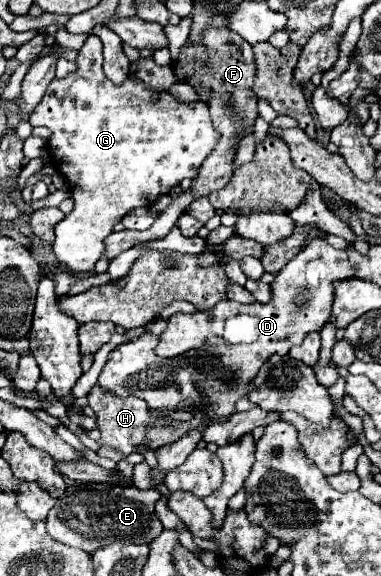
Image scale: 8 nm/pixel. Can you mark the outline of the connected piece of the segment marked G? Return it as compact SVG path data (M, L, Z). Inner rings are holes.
M88 36L76 62L76 72L50 82L42 102L30 116L30 124L46 126L50 130L48 146L52 164L66 176L74 200L74 210L56 224L54 254L66 268L74 272L90 272L104 252L106 236L112 234L112 228L128 212L150 206L156 196L166 194L184 178L194 180L198 176L204 158L218 142L218 132L212 128L206 102L178 104L168 92L146 90L144 84L134 78L126 78L122 86L112 84L102 70L102 46L98 36Z

